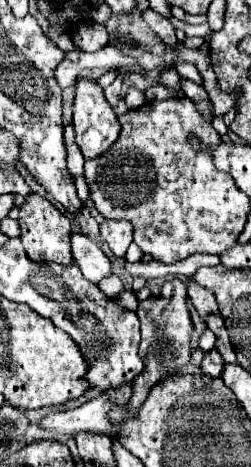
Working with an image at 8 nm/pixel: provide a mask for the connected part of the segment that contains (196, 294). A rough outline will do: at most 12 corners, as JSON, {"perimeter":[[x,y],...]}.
{"perimeter":[[191,279],[187,293],[201,319],[219,313],[211,290]]}

